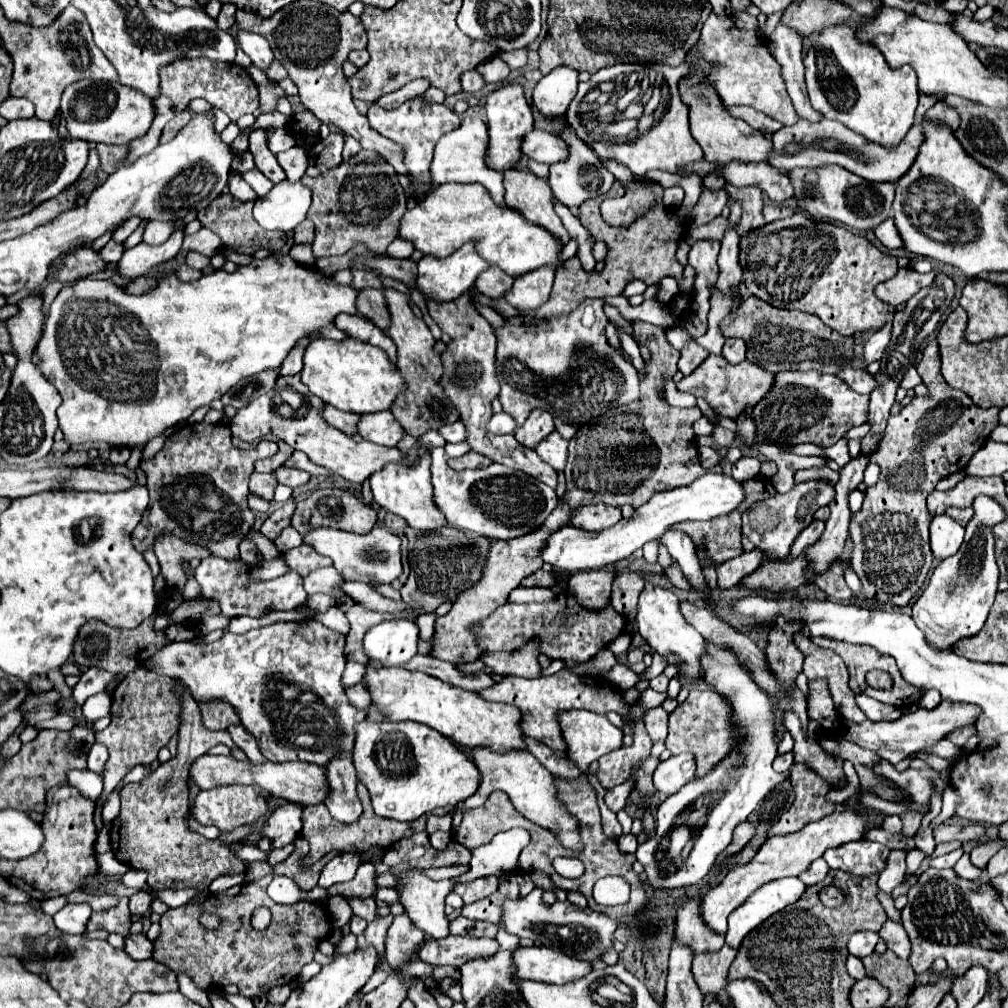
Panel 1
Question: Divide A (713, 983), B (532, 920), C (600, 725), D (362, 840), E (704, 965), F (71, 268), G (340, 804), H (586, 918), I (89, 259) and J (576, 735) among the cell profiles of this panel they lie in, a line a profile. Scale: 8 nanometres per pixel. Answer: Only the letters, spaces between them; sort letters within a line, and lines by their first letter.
A E
B H
C J
D
F I
G

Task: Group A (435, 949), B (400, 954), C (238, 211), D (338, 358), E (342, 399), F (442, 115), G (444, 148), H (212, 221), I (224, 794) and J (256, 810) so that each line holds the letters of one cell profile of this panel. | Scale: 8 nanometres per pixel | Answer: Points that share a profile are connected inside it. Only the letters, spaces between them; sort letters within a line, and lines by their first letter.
A
B
C H
D E
F
G
I J

